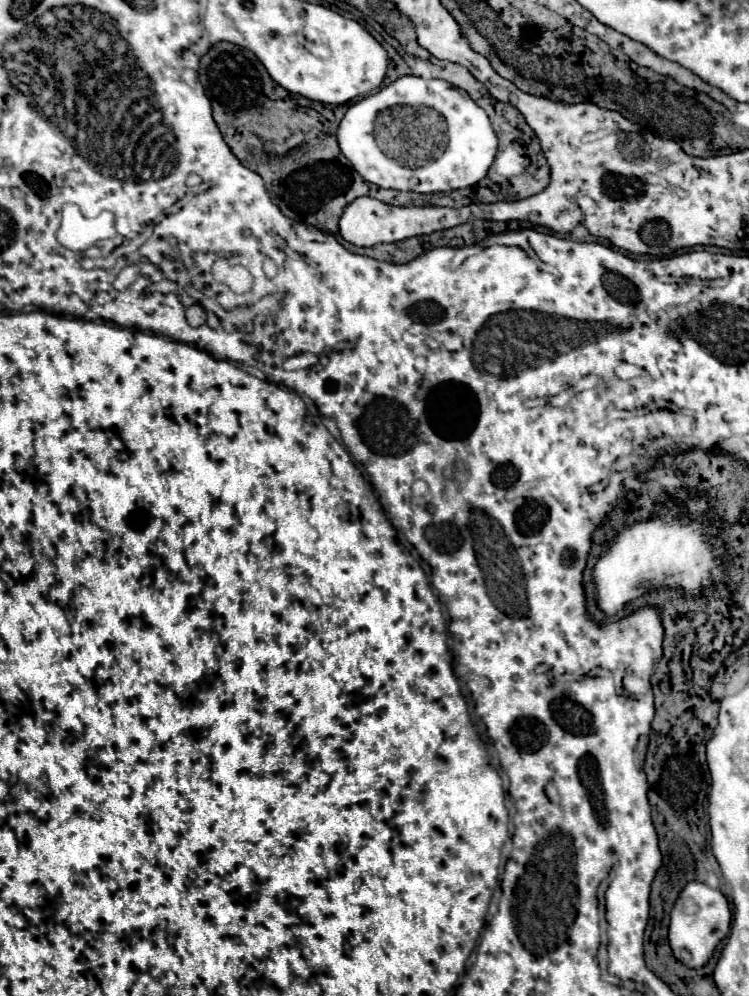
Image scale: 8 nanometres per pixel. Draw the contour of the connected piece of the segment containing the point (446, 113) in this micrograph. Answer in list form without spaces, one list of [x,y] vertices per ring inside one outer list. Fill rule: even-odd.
[[[401,76],[379,92],[351,104],[339,124],[337,138],[341,152],[367,182],[381,188],[411,190],[421,194],[449,192],[477,184],[487,174],[497,152],[497,134],[487,112],[477,106],[465,90],[451,86],[445,80],[425,80],[419,76]],[[391,106],[425,106],[435,112],[417,112],[417,108],[405,112]],[[383,110],[387,114],[395,110],[391,124],[381,126],[379,112]],[[437,143],[441,143],[438,146],[441,156],[437,156]],[[389,156],[395,160],[389,160]]]

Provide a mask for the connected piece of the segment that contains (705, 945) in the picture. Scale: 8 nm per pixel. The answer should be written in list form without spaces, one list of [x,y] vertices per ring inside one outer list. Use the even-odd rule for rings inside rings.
[[[689,882],[683,890],[681,896],[675,902],[675,908],[671,910],[671,924],[669,924],[669,944],[677,960],[681,960],[689,968],[703,968],[709,958],[713,956],[715,946],[729,934],[731,926],[731,910],[727,898],[719,892],[709,888],[707,884],[701,882]],[[691,898],[697,904],[695,914],[685,914],[683,912],[683,900]]]

